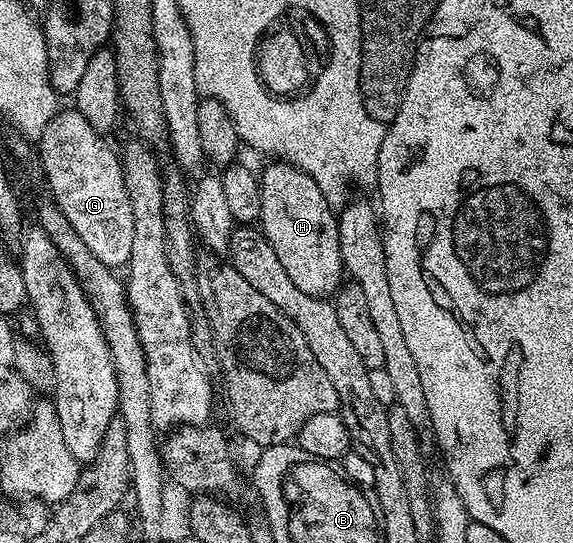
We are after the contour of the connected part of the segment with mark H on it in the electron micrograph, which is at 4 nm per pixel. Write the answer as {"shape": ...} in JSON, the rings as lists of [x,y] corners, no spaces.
{"shape":[[[281,160],[271,161],[270,164],[271,166],[260,174],[262,189],[260,192],[260,229],[262,234],[268,240],[268,244],[272,244],[272,252],[276,252],[276,257],[280,259],[284,272],[288,272],[292,284],[296,284],[300,292],[308,292],[308,296],[329,299],[338,293],[344,282],[338,214],[320,192],[316,181],[300,168]]]}

